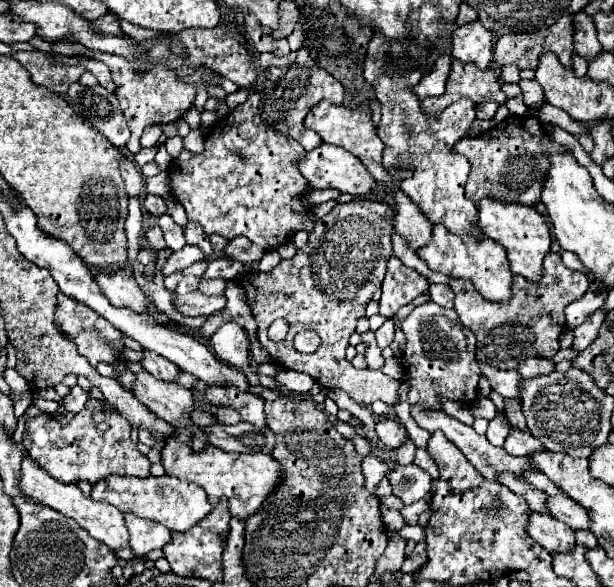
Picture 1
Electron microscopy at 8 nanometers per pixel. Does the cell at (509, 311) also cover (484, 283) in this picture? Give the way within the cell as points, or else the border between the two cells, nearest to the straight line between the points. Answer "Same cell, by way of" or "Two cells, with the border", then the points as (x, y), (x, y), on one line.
Two cells, with the border (445, 278), (464, 279), (472, 282), (476, 292), (479, 292), (486, 300), (504, 303), (512, 295), (513, 275)

